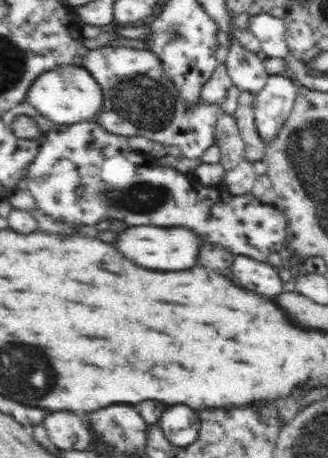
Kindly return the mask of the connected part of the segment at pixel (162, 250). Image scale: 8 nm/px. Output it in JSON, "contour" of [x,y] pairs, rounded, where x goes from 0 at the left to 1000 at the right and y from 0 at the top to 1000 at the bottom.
{"contour":[[[396,493],[360,511],[354,546],[372,550],[390,568],[463,585],[463,590],[567,590],[598,576],[604,559],[604,520],[588,502],[543,498],[482,498],[482,493]]]}

